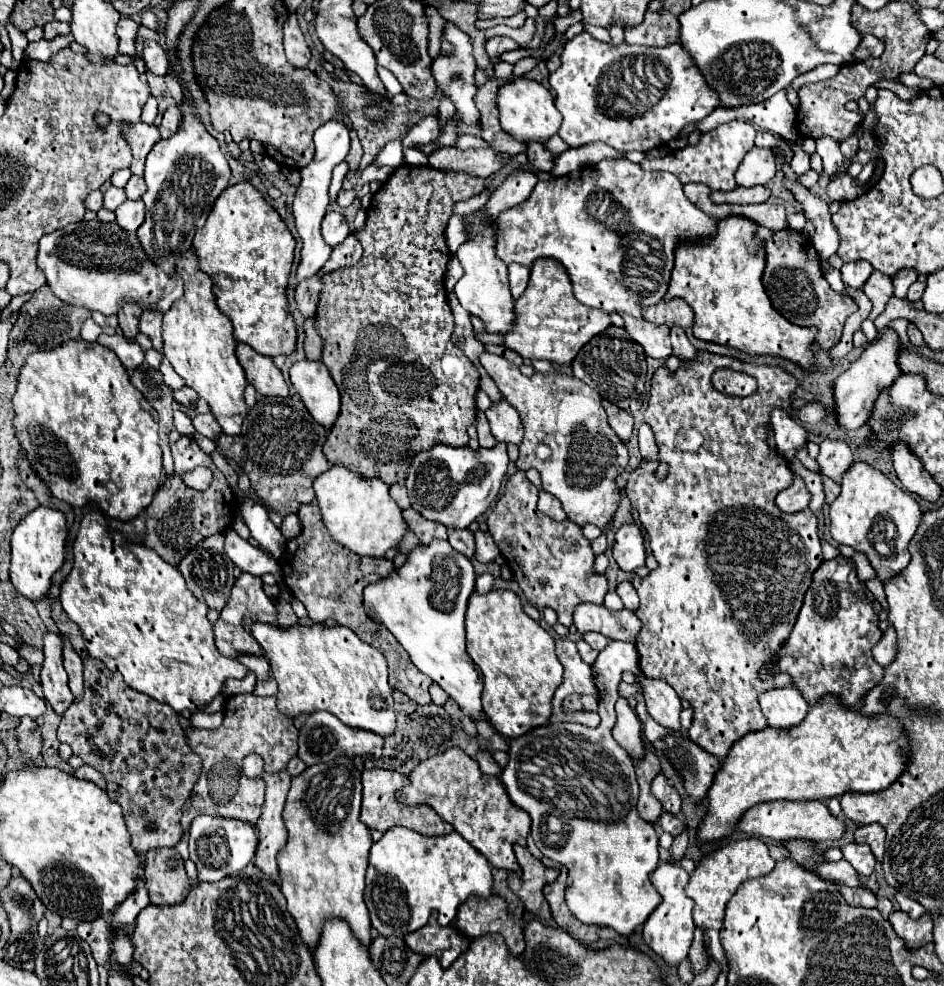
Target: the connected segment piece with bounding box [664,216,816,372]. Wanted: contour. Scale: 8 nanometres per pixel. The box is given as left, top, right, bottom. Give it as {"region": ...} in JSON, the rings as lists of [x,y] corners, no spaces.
{"region":[[[728,216],[718,222],[718,234],[710,240],[696,242],[696,244],[680,244],[676,252],[676,264],[672,270],[670,288],[664,296],[664,300],[682,298],[690,304],[694,310],[694,326],[692,334],[706,342],[716,342],[728,348],[736,348],[740,352],[746,352],[750,356],[778,356],[792,360],[806,372],[816,372],[816,360],[812,354],[814,346],[814,330],[800,328],[782,318],[770,304],[770,298],[766,296],[766,290],[762,286],[762,272],[766,264],[766,252],[764,252],[764,240],[756,238],[756,224],[748,218],[740,216]]]}

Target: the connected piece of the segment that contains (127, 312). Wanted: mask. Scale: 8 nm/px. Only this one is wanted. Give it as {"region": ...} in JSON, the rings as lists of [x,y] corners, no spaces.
{"region":[[[124,304],[124,308],[118,312],[118,320],[120,320],[120,328],[124,332],[124,338],[134,342],[134,338],[138,336],[138,320],[140,320],[142,308],[136,304]]]}

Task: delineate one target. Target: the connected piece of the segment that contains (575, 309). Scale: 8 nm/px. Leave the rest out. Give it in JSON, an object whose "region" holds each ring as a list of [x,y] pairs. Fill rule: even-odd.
{"region":[[[538,258],[530,266],[528,288],[516,300],[516,322],[512,332],[504,336],[504,344],[522,358],[538,358],[570,366],[578,350],[608,326],[612,326],[612,320],[606,312],[588,308],[574,298],[570,278],[560,262],[554,258]]]}

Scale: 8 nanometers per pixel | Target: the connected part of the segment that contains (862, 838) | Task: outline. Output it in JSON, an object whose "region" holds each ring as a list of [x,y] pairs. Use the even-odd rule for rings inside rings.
{"region":[[[866,824],[866,826],[858,826],[856,834],[854,834],[858,844],[868,844],[876,856],[876,860],[882,860],[884,856],[884,838],[886,832],[882,826],[878,824]]]}

